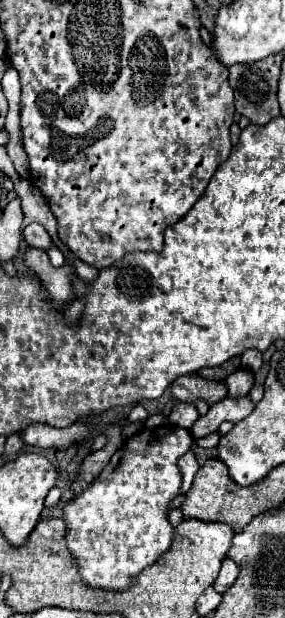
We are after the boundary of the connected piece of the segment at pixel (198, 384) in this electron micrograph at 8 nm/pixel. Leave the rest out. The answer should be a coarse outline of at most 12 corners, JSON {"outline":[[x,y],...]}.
{"outline":[[198,374],[174,380],[172,394],[180,402],[196,400],[212,406],[228,396],[226,382]]}

